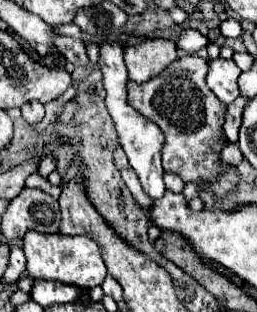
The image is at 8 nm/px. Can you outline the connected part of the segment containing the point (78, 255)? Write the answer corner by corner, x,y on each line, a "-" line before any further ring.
26,232
24,236
26,270
36,280
58,280
82,288
100,286
106,278
106,264
100,256
96,242
88,236
64,236
64,234
40,234

